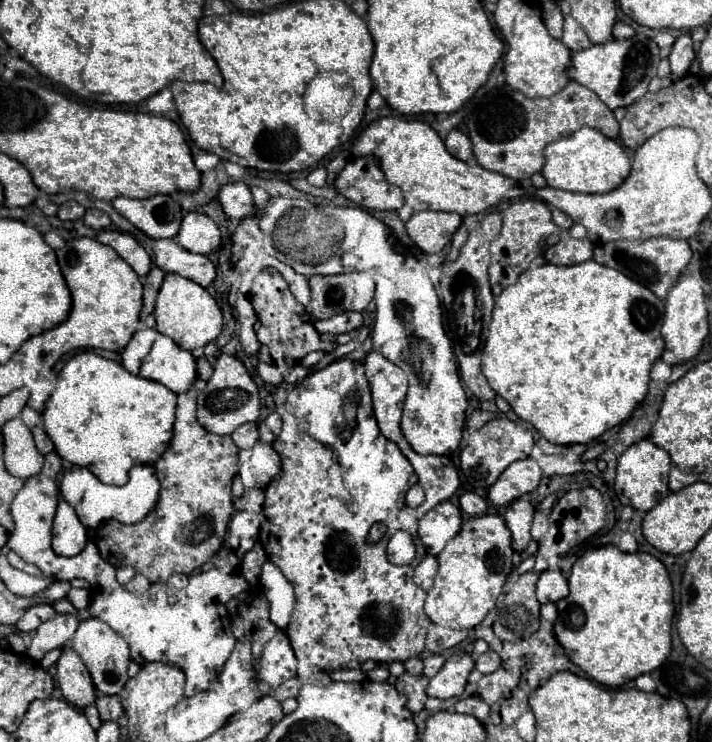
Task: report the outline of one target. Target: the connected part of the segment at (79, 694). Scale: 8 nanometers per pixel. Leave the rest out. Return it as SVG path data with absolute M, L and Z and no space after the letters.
M62 648L62 656L56 662L56 680L62 697L70 704L84 708L94 702L94 686L82 658L74 648Z

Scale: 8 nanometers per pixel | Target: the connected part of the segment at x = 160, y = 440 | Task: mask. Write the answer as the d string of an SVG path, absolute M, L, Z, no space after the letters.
M93 350L80 352L70 358L58 374L56 388L50 394L42 422L56 446L56 454L64 460L86 466L104 484L124 484L128 472L136 464L154 464L166 450L172 438L172 424L176 412L176 394L166 386L128 372L120 362L102 358Z

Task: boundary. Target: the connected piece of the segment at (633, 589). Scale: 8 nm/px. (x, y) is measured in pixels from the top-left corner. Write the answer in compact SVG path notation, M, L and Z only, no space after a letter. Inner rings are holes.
M605 545L589 549L572 566L568 574L570 594L556 602L558 616L554 626L564 634L554 634L564 646L566 656L590 678L604 686L620 686L630 678L656 670L671 653L671 630L675 614L672 586L662 562L646 552L622 552Z

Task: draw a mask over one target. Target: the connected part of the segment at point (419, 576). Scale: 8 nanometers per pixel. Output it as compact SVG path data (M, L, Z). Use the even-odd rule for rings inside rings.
M426 554L414 572L414 584L420 586L422 590L430 590L434 584L434 578L436 578L436 570L438 570L436 556Z

